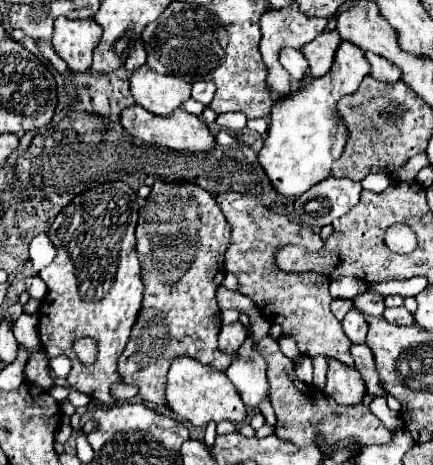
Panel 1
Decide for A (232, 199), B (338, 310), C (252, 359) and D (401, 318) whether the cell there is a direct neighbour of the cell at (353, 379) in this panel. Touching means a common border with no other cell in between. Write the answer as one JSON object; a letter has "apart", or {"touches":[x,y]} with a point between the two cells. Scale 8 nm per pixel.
{"A":{"touches":[341,362]},"B":"apart","C":"apart","D":"apart"}

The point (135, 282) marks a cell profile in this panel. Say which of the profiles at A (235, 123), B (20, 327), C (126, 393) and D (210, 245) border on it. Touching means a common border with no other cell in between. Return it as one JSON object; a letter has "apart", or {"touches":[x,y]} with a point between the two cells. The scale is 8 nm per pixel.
{"A":"apart","B":{"touches":[37,332]},"C":{"touches":[112,392]},"D":{"touches":[142,293]}}

